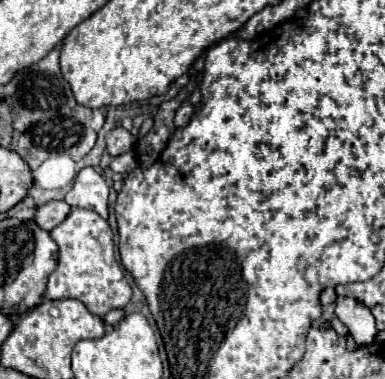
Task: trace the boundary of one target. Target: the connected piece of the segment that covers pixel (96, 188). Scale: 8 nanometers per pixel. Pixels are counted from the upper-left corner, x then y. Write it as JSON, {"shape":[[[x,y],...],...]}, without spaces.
{"shape":[[[83,168],[77,178],[73,188],[65,194],[65,202],[69,206],[77,208],[87,208],[95,210],[99,216],[107,218],[107,196],[109,196],[109,186],[95,168]]]}

